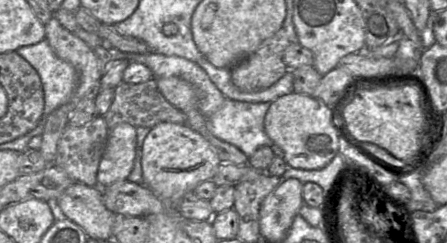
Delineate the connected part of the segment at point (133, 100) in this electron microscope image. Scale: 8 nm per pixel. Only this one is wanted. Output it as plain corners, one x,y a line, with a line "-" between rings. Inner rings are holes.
156,78
136,84
121,82
114,88
114,92
112,104
103,116
110,130
121,123
147,128
152,128
161,122
187,123
186,113
173,106
158,90

